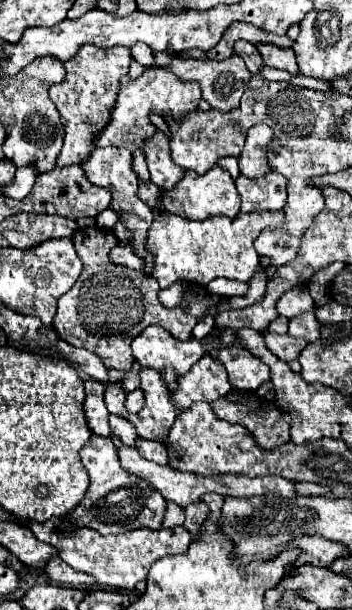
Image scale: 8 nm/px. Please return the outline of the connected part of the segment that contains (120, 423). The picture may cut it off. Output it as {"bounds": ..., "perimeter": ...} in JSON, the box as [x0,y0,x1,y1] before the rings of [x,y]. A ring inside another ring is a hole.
{"bounds":[110,415,138,445],"perimeter":[[[110,415],[110,427],[112,427],[112,433],[118,433],[118,437],[126,441],[126,445],[134,445],[134,437],[138,437],[138,433],[130,421]]]}

